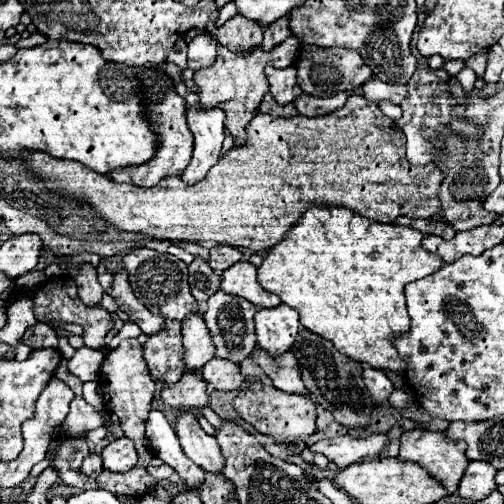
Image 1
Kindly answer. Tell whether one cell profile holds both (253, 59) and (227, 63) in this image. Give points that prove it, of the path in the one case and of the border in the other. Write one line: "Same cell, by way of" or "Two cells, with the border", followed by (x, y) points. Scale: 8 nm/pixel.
Same cell, by way of (243, 73)

